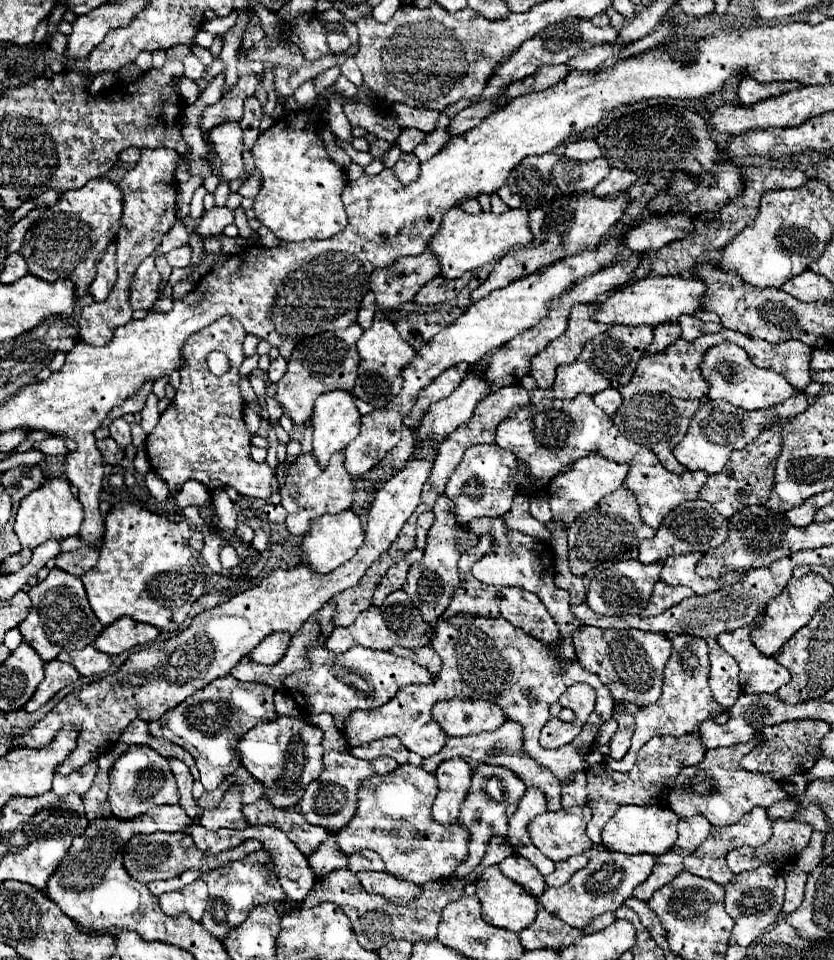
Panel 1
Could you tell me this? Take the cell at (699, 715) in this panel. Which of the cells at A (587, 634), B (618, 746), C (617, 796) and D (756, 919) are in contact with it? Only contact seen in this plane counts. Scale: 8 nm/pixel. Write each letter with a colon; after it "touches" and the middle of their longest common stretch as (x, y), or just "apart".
A: touches (662, 675)
B: touches (630, 742)
C: touches (641, 747)
D: apart

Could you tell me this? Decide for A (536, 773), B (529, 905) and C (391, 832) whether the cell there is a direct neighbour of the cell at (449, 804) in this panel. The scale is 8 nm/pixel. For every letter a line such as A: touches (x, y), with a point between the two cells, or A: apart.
A: touches (448, 759)
B: apart
C: touches (432, 803)

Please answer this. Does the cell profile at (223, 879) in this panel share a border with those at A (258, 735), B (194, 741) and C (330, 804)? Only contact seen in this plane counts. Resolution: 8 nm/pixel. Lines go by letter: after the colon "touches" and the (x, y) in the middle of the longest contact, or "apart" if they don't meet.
A: apart
B: apart
C: apart

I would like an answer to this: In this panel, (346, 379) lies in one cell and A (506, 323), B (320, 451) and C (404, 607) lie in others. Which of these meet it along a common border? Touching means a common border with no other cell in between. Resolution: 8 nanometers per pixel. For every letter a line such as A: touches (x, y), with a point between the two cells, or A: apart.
A: apart
B: touches (323, 394)
C: apart

